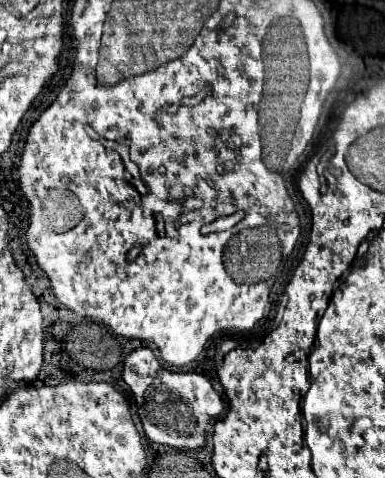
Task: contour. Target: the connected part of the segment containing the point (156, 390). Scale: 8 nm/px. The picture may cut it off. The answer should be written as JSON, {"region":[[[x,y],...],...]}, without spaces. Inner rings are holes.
{"region":[[[146,346],[134,350],[122,370],[122,380],[134,394],[144,432],[152,442],[168,444],[180,450],[202,448],[212,432],[212,424],[224,414],[224,402],[210,380],[196,372],[170,372],[162,368],[154,352]]]}

